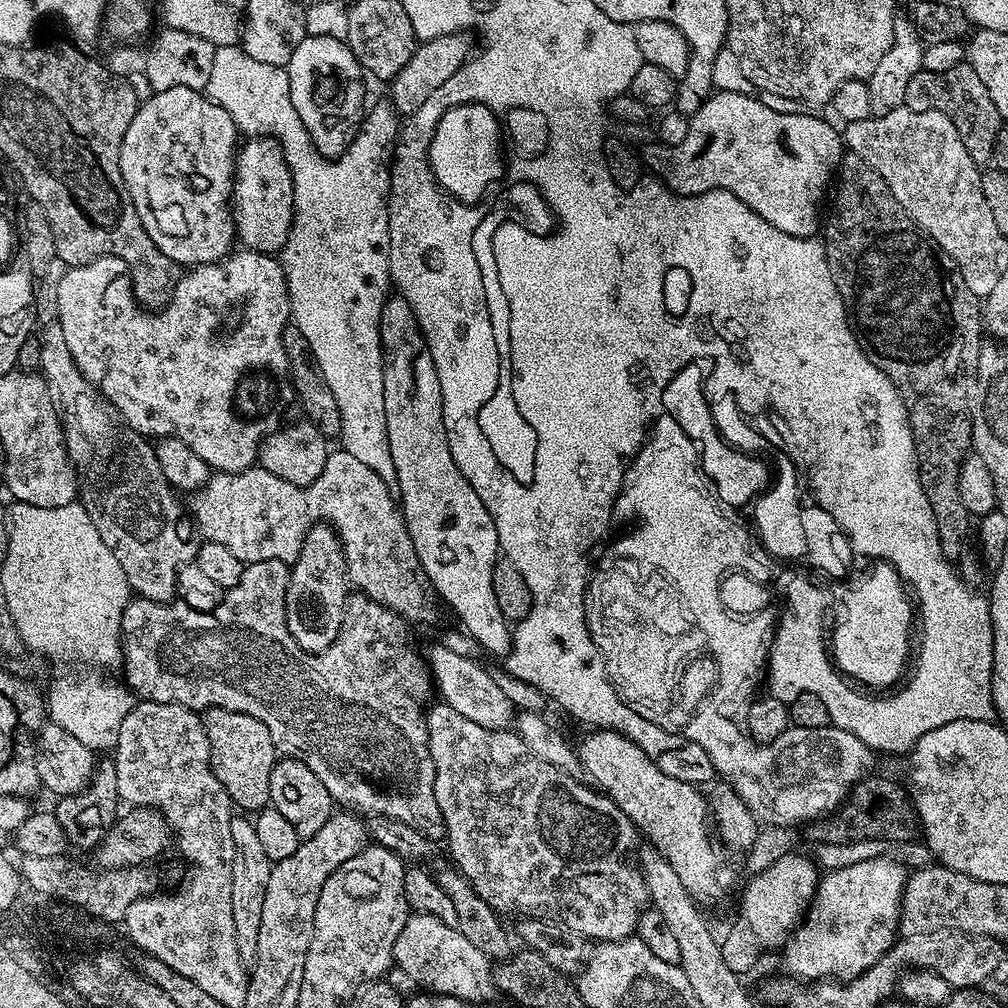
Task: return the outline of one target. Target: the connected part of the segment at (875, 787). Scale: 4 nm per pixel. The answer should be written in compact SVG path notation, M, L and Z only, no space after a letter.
M868 774L853 785L847 799L827 818L821 818L811 825L814 841L824 843L846 843L860 839L878 839L893 842L896 846L904 841L915 841L918 836L916 807L908 796L907 787L884 776Z

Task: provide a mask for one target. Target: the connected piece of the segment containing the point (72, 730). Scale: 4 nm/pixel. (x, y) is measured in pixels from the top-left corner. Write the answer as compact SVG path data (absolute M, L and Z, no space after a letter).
M80 672L76 680L64 680L60 684L60 692L47 693L46 716L66 730L66 734L74 734L82 746L99 750L99 748L115 749L116 739L122 730L122 722L126 714L134 707L134 696L123 683L111 684L100 676L91 676L88 672Z

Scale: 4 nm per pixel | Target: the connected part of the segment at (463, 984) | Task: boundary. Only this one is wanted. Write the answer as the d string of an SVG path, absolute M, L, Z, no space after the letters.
M421 912L409 915L406 926L402 926L402 932L398 934L398 938L394 942L392 959L397 969L400 967L414 983L424 987L421 989L437 996L453 996L470 1002L474 1006L480 1006L487 1000L498 996L497 986L492 981L493 961L489 960L486 954L482 954L482 950L478 950L478 946L472 945L455 926L438 922L438 918L433 916L427 916Z

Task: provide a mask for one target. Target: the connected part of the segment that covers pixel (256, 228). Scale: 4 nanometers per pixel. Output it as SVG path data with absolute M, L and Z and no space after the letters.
M258 136L247 141L248 145L241 147L236 153L236 175L232 181L232 199L230 207L232 210L232 218L236 222L236 235L239 243L243 245L249 252L267 252L269 254L279 253L280 249L284 247L286 238L292 229L292 215L294 214L294 192L292 186L292 179L290 178L290 170L286 166L286 158L282 154L280 145L272 139L271 136Z

